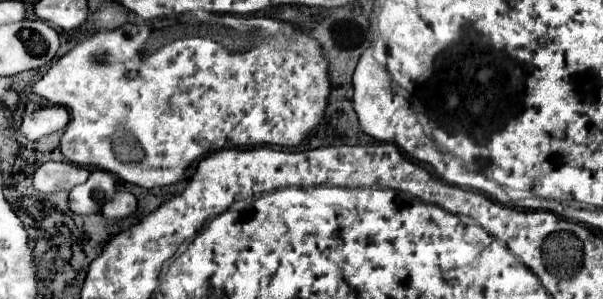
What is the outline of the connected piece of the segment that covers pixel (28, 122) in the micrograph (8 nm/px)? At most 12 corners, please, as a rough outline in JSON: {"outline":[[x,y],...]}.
{"outline":[[62,106],[26,114],[20,130],[36,142],[64,130],[68,122]]}

